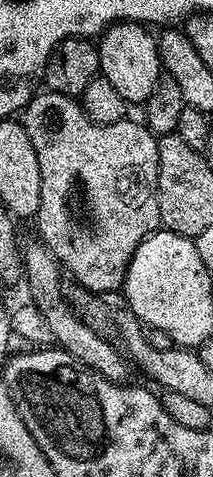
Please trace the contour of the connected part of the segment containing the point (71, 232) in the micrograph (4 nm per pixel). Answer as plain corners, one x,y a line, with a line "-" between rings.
39,90
29,100
20,113
20,119
28,138
32,142
32,150
36,150
36,162
40,162
40,206
36,223
41,243
56,257
67,273
74,275
73,279
89,292
105,294
121,289
126,282
126,271
130,265
132,254
140,246
140,242
152,233
159,231
162,219
160,218
160,202
158,201
158,142
153,132
146,127
145,123
138,124
133,118
127,118
111,124
95,124
86,115
85,108
73,96
65,96
59,92

